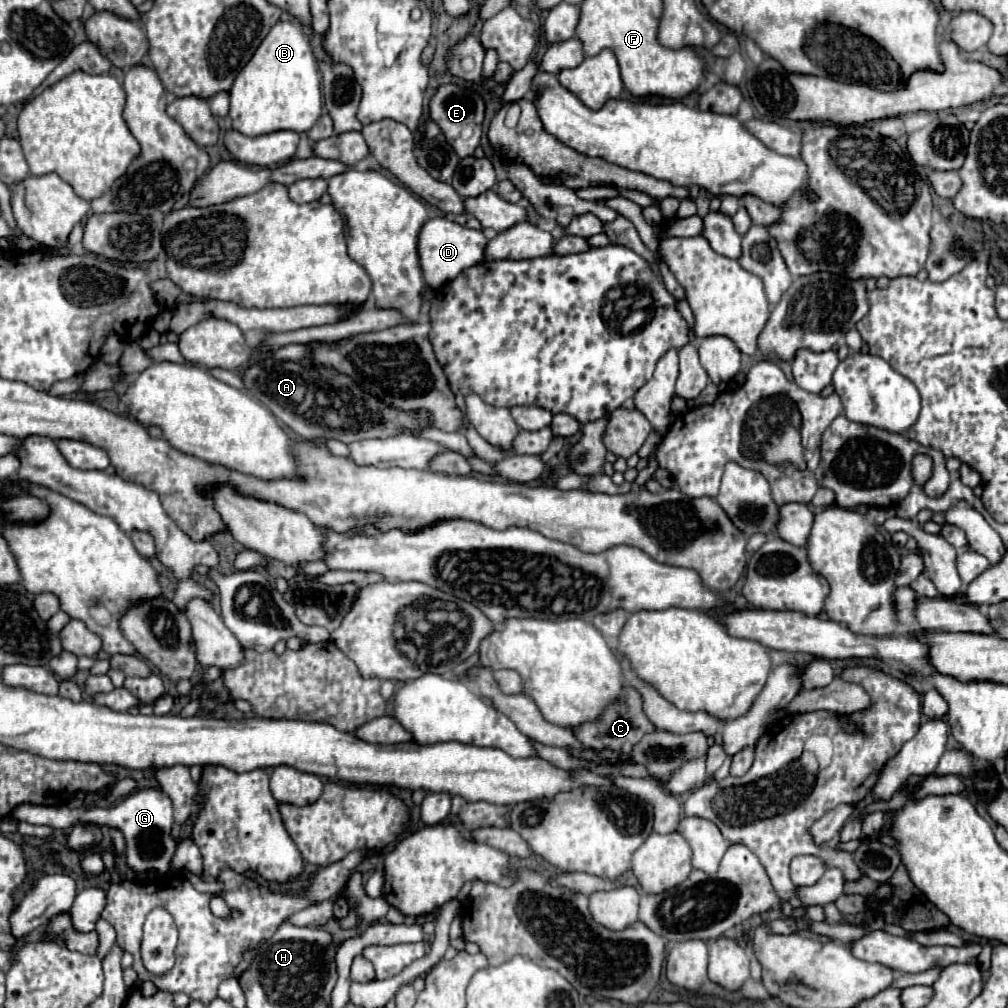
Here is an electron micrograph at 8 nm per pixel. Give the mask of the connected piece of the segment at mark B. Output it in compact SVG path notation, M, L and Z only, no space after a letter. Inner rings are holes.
M277 22L265 40L255 50L253 58L235 78L229 118L235 130L245 136L269 134L273 130L293 130L297 134L309 132L321 116L321 76L309 44L299 22Z

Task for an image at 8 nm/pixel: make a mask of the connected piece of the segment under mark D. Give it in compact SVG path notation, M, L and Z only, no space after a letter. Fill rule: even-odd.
M437 216L427 220L417 238L417 254L419 254L419 264L423 270L423 278L429 286L443 286L457 278L463 270L479 264L485 260L483 252L487 246L487 238L481 230L471 230L467 226L459 226L453 220L447 220L445 216Z

